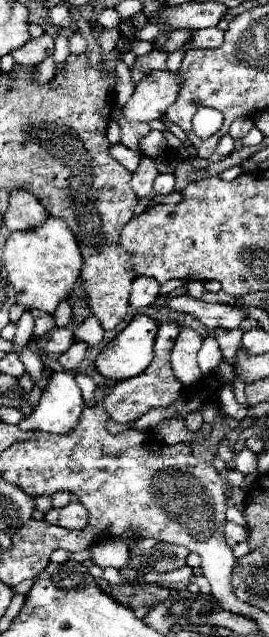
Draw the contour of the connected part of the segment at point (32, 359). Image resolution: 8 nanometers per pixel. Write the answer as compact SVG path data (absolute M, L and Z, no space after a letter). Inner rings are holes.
M23 347L21 351L19 351L19 355L21 355L21 361L23 361L23 365L25 365L25 369L31 373L31 377L35 379L35 383L39 383L41 385L41 389L45 389L45 385L47 385L47 379L41 375L41 369L43 369L43 359L41 359L41 355L39 353L35 353L35 351L31 351L29 347Z

